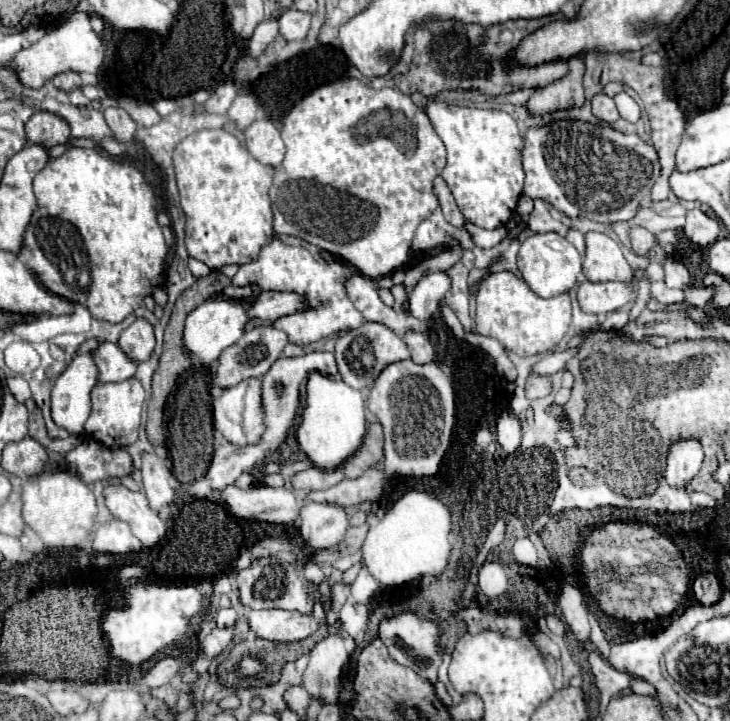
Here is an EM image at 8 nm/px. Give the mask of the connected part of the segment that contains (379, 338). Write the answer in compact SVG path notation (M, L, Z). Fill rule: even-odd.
M364 323L358 329L350 329L336 343L338 371L340 371L342 379L344 379L344 383L350 383L356 389L368 389L368 387L372 387L374 379L382 373L384 367L388 367L390 363L396 363L396 361L404 361L408 357L410 357L410 351L408 351L406 343L394 331L390 331L388 327L384 327L380 323ZM372 359L376 359L374 367L372 367L372 363L374 363Z

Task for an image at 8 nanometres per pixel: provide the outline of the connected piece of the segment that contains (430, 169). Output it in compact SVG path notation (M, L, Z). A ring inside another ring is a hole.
M346 77L314 89L296 103L284 117L280 139L286 145L286 157L276 167L270 189L274 233L288 233L330 251L370 279L402 269L418 225L438 207L434 179L446 165L444 143L428 115L400 91L376 91L358 79Z

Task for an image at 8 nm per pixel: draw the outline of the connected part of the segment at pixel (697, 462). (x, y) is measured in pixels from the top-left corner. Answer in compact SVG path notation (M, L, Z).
M694 439L676 441L670 449L668 465L664 471L666 483L678 491L684 491L686 485L698 475L702 459L704 459L704 453L698 441Z

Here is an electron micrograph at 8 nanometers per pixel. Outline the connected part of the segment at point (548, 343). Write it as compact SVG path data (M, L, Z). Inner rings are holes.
M510 271L488 273L476 293L476 333L498 339L508 351L520 357L552 351L566 335L570 319L572 313L568 293L542 299Z

